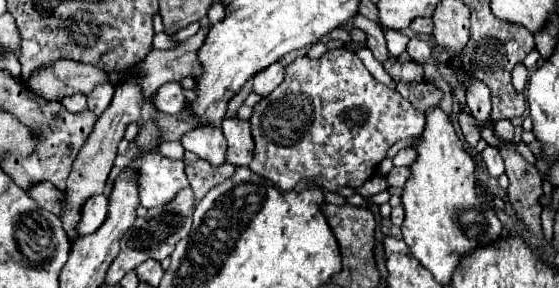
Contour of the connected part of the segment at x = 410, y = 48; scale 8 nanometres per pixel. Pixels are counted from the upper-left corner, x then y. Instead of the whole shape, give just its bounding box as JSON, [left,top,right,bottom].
[407,38,431,66]

